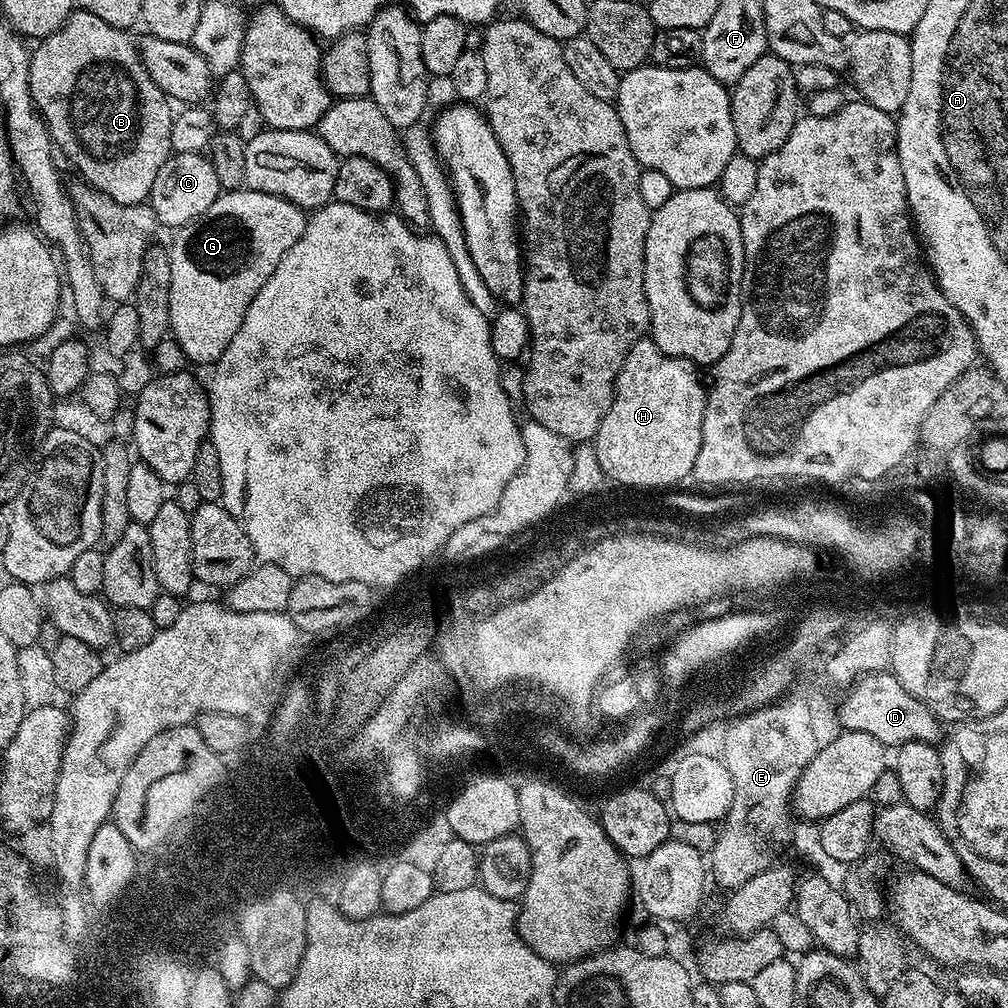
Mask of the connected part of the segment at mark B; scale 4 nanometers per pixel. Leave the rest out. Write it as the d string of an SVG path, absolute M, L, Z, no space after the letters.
M74 10L54 34L44 37L31 49L30 94L36 109L48 124L53 145L77 168L79 179L92 188L102 190L114 202L142 204L152 195L158 170L173 155L170 126L174 115L168 95L160 89L142 62L133 33L110 26L89 12Z

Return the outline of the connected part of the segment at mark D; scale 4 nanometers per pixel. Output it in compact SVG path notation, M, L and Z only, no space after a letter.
M891 671L869 672L855 681L848 691L843 693L840 709L834 712L841 729L870 734L885 746L899 746L915 740L930 744L941 739L940 719L925 704L918 702L918 698L911 696Z

